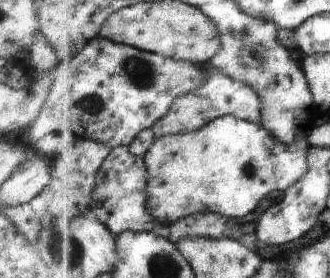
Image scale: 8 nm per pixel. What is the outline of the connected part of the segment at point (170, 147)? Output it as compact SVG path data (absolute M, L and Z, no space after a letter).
M235 115L222 116L197 132L158 137L153 143L151 150L145 156L145 160L150 168L149 207L151 212L153 212L153 216L157 220L161 220L163 224L175 224L175 222L179 222L183 218L189 218L189 216L195 216L195 214L207 214L209 212L217 212L217 214L223 214L223 216L229 216L229 218L237 218L237 216L243 218L243 216L251 214L253 210L257 210L261 200L269 196L271 192L277 192L277 190L281 192L281 190L285 191L287 188L295 186L310 171L310 160L308 158L311 148L312 144L308 140L298 140L293 142L293 144L287 144L287 142L283 142L275 134L271 134L264 123L259 124L248 120L241 120L241 118Z

